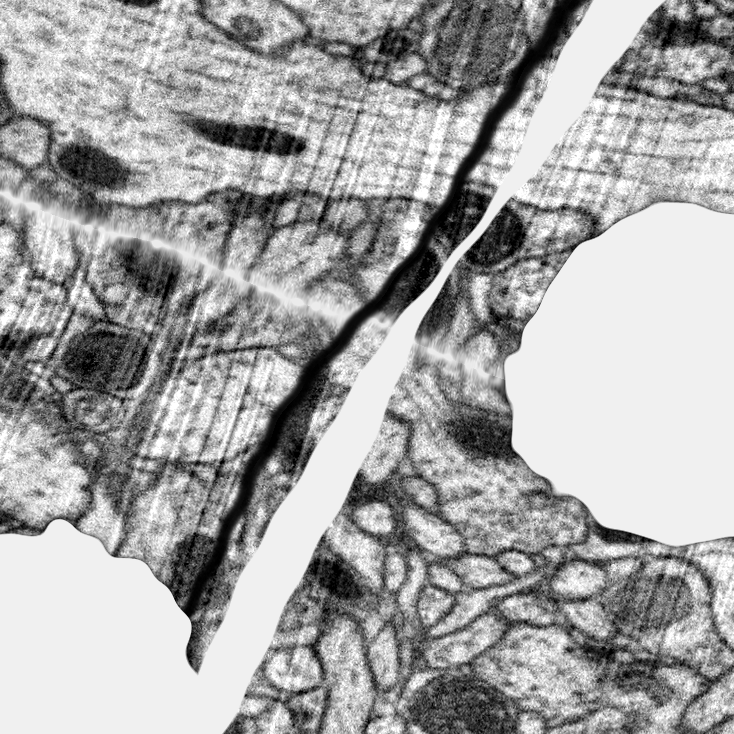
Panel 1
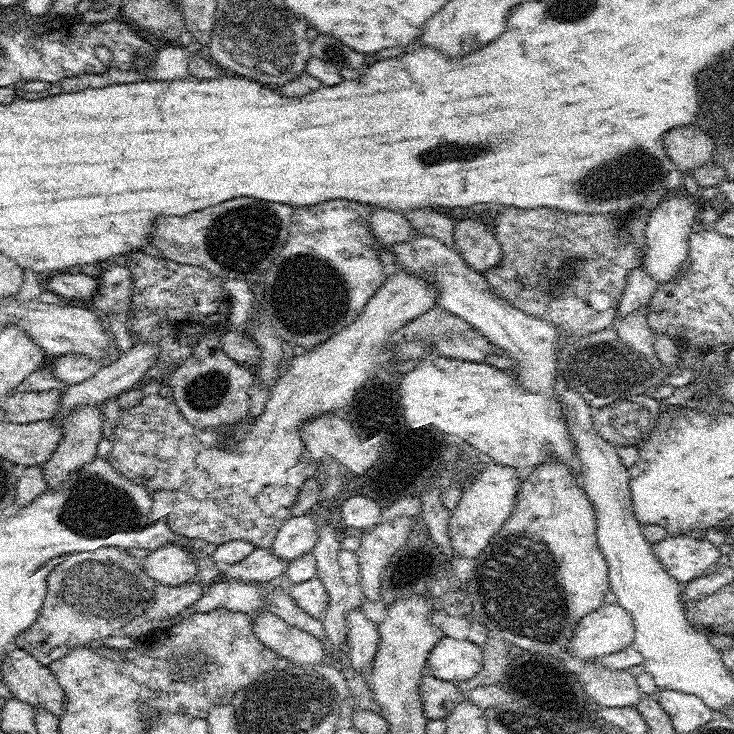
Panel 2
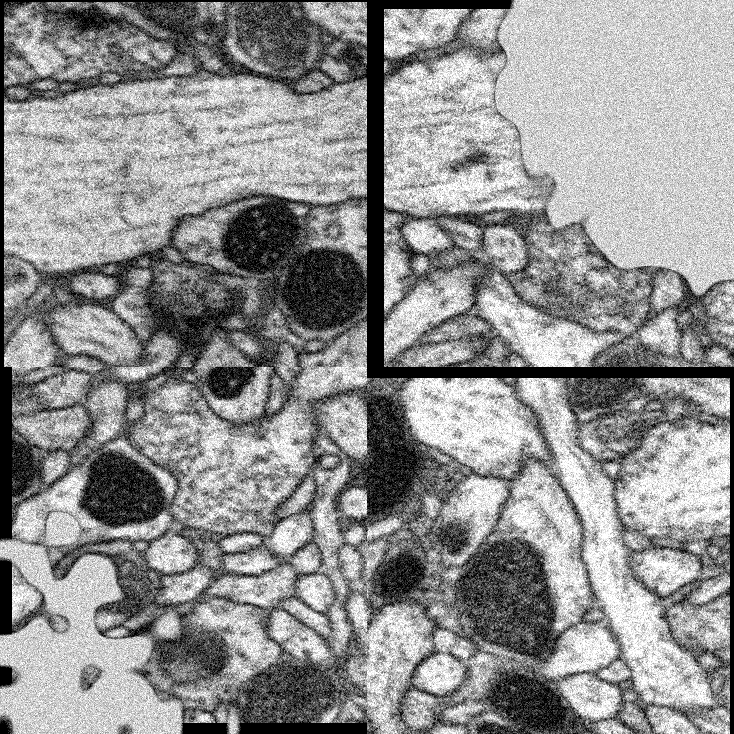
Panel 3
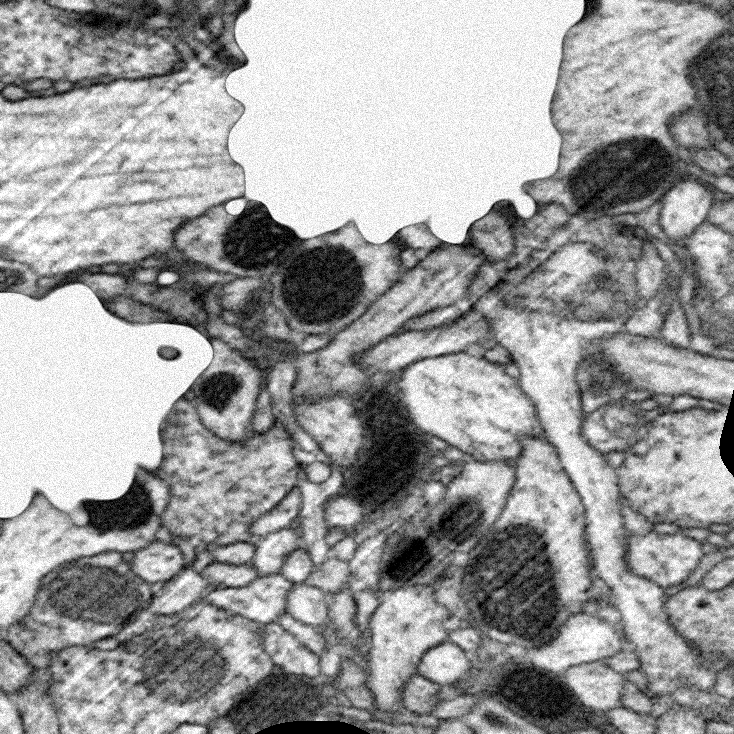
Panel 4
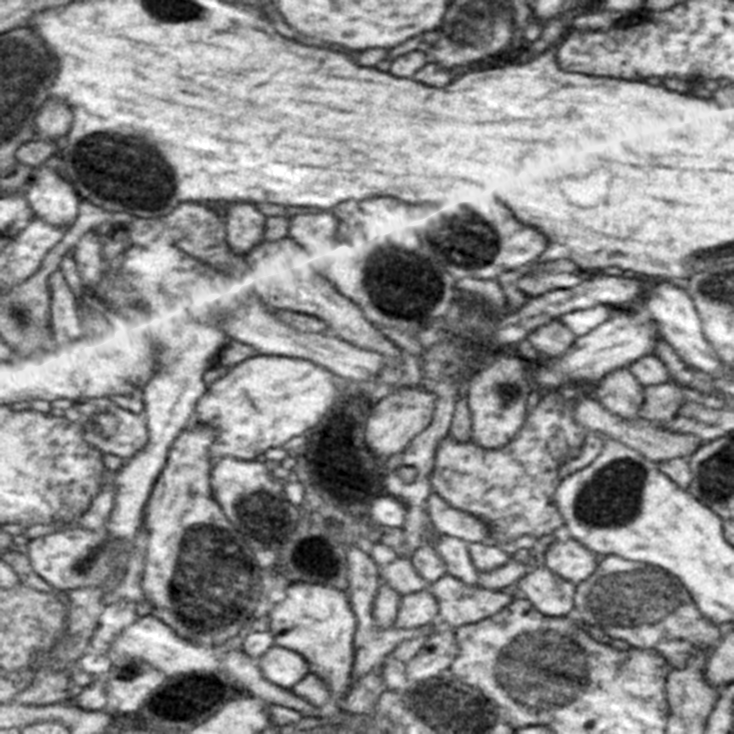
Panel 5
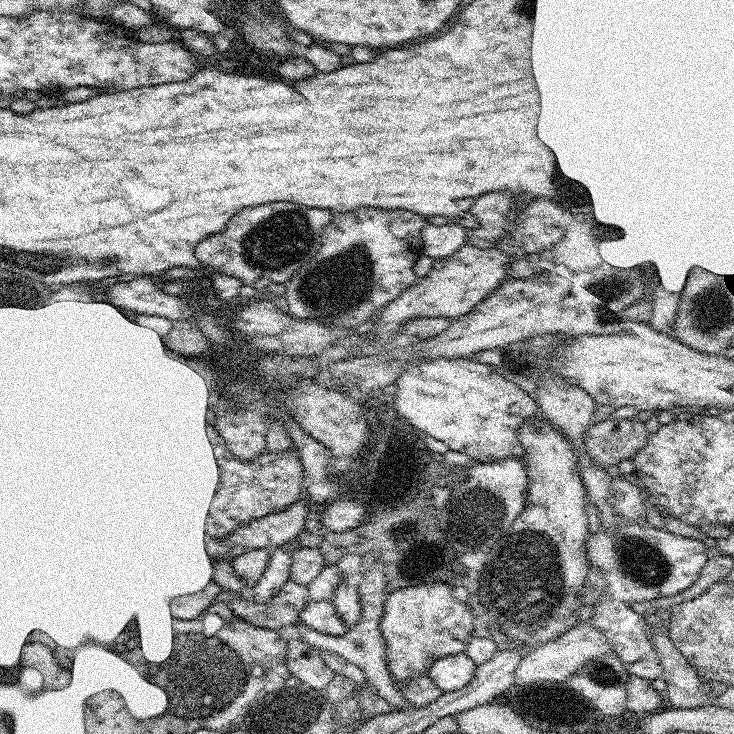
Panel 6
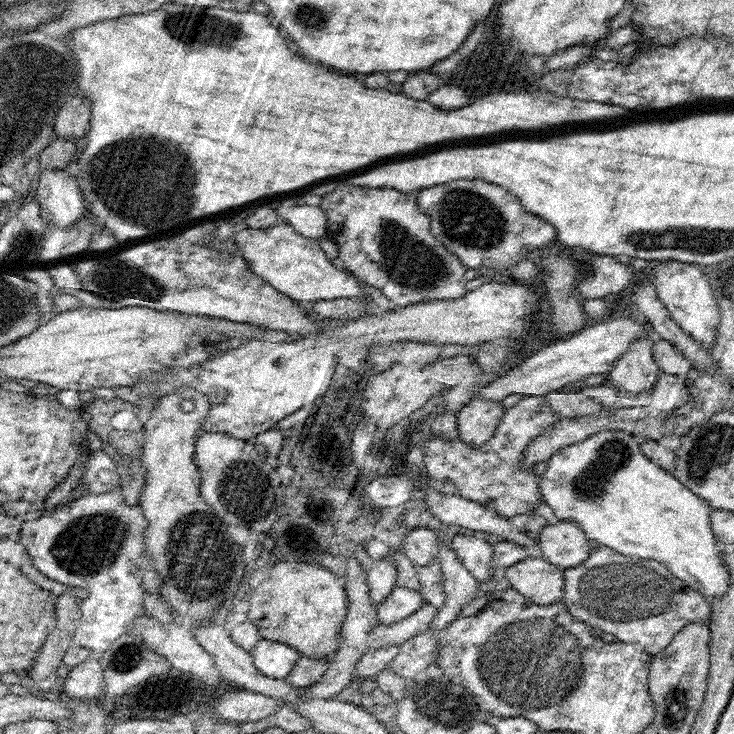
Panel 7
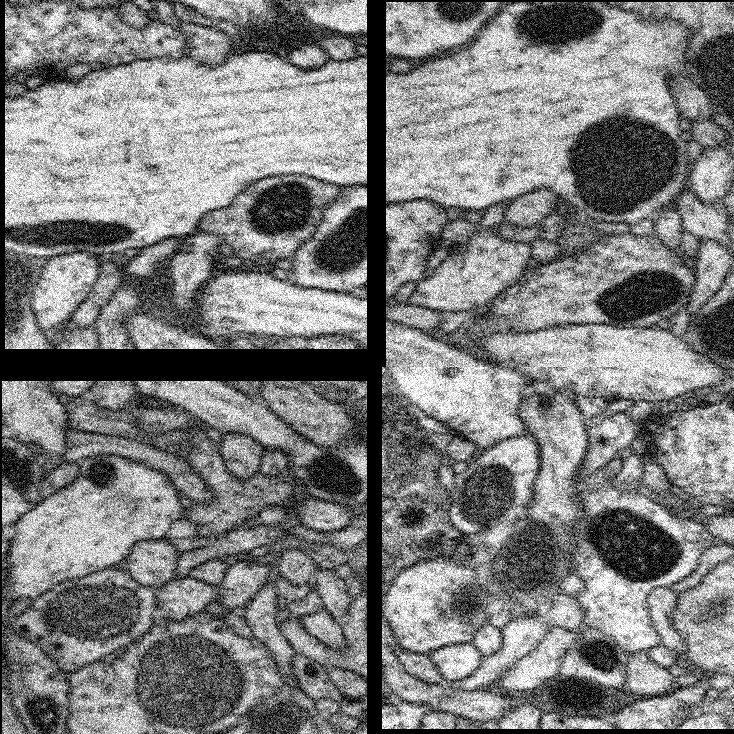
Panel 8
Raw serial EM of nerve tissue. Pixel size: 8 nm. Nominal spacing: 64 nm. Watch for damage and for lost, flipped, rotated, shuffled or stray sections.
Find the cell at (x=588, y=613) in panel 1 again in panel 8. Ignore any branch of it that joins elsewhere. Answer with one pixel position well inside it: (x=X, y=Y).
(x=180, y=598)

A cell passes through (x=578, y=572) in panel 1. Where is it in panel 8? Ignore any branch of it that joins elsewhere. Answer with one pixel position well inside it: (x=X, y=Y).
(x=152, y=562)

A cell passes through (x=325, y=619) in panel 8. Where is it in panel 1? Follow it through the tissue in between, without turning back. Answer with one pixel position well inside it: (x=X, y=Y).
(x=432, y=603)

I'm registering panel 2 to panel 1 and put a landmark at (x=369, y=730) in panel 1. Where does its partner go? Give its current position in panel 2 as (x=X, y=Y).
(x=377, y=721)

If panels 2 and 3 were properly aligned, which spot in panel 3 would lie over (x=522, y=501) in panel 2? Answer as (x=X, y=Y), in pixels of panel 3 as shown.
(x=508, y=515)

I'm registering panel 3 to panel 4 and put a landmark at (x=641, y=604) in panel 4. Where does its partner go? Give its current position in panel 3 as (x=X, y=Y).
(x=636, y=615)

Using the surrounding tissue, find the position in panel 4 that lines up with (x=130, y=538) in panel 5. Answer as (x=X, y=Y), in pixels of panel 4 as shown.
(x=596, y=536)

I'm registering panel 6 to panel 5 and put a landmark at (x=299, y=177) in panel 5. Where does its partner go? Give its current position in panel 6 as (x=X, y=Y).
(x=432, y=171)

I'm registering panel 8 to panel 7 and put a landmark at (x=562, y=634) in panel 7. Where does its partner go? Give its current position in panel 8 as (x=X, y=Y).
(x=156, y=652)

